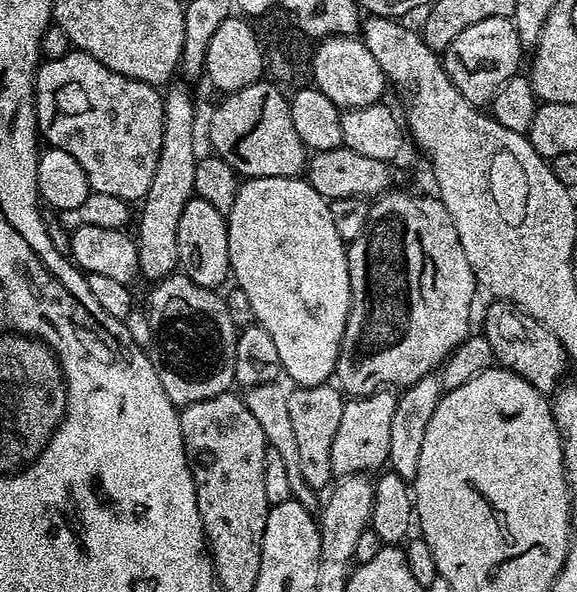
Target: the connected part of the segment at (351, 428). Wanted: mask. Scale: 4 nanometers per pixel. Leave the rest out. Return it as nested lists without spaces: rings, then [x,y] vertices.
[[[380,390],[368,396],[348,399],[341,410],[341,426],[333,437],[331,470],[335,474],[371,474],[374,468],[389,461],[389,426],[397,396],[394,391]]]

